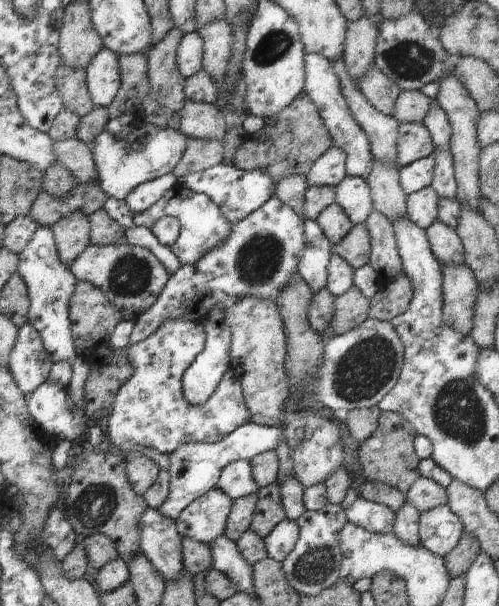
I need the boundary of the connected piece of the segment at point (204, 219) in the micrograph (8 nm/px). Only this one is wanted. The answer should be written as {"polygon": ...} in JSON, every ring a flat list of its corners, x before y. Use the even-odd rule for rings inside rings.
{"polygon":[[178,181,174,187,171,187,168,196,161,197,148,209,134,214,133,221,136,226,146,226,150,229,155,221,166,216,174,216,181,227,178,239,169,248,182,266,198,261,209,249,223,244,232,229,231,223,223,216,220,208,212,199,184,187]]}

